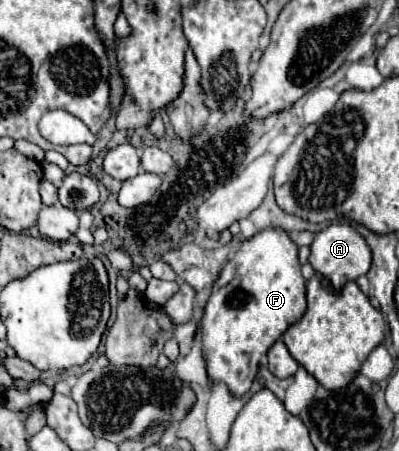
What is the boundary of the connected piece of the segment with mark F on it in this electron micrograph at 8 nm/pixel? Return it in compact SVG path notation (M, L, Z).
M271 228L241 242L241 248L221 270L197 326L209 382L223 382L233 396L243 396L253 384L261 354L291 324L299 322L305 308L305 280L301 278L297 246L287 232Z

